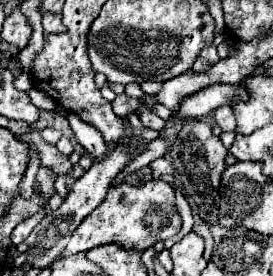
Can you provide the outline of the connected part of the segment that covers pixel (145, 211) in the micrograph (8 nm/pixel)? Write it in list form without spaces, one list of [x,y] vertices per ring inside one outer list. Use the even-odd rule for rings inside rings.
[[[151,179],[143,185],[121,183],[117,187],[111,187],[107,191],[105,201],[81,221],[81,225],[71,233],[71,239],[61,255],[89,251],[91,247],[113,243],[113,241],[123,247],[137,247],[137,249],[145,247],[147,249],[155,241],[165,241],[169,237],[177,235],[179,229],[181,229],[181,219],[175,209],[175,193],[173,193],[171,185],[167,185],[165,181],[159,181],[159,179]],[[151,213],[159,213],[161,217],[165,217],[167,225],[159,227],[157,231],[151,231],[151,227],[145,223],[145,215],[151,215]]]

